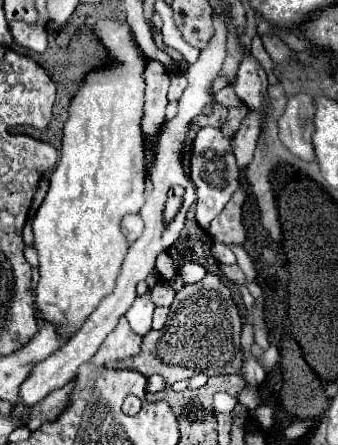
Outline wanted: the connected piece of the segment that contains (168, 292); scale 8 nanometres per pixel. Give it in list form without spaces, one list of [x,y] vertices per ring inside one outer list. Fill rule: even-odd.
[[[156,283],[152,287],[152,301],[156,305],[170,305],[174,299],[174,289],[168,283]]]

